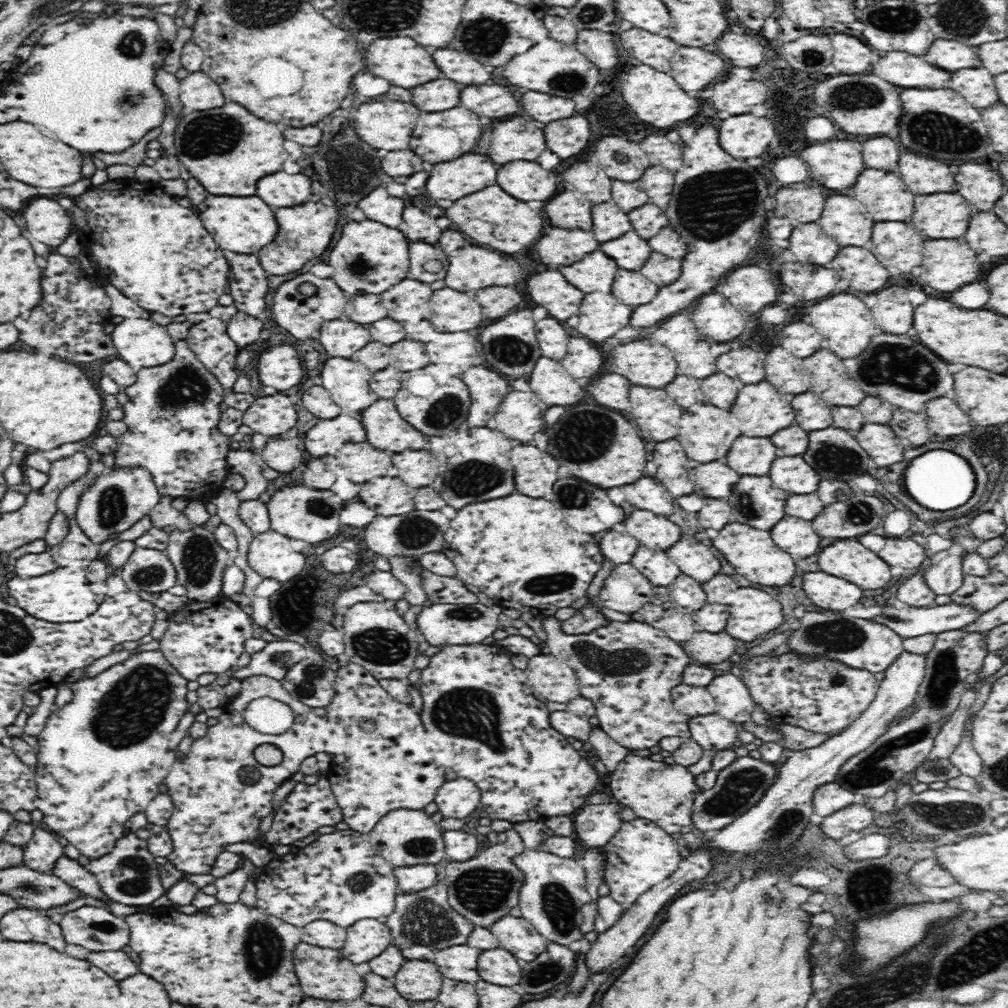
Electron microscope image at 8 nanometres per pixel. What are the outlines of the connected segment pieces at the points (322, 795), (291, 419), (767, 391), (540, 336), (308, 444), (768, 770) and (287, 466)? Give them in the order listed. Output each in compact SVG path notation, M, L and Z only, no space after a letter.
M320 776L316 784L308 785L296 778L296 785L286 797L280 809L274 814L272 826L262 836L263 845L273 848L278 844L284 846L310 836L323 826L334 827L342 821L342 811L338 806L336 797L332 794L330 783L325 776Z
M285 393L256 396L252 406L243 411L243 424L258 434L282 434L296 426L298 414Z
M758 382L758 384L748 384L738 392L736 402L732 404L732 408L728 410L730 416L727 418L729 423L740 429L741 435L744 436L772 436L774 432L794 424L794 410L790 406L792 396L790 394L778 394L774 390L774 386L770 386L768 382Z
M550 316L538 321L535 326L537 343L543 356L561 361L566 356L571 340L564 326Z
M336 416L332 420L322 420L316 426L312 426L306 432L304 448L312 456L320 456L320 450L328 452L336 444L346 442L364 442L366 432L362 428L362 422L350 418L350 416Z
M748 756L736 757L730 764L717 771L714 786L703 791L694 799L692 819L698 830L706 833L717 832L728 824L734 823L742 814L750 810L770 786L774 784L778 773L774 764Z
M270 440L261 457L270 468L288 474L302 462L302 450L288 440Z

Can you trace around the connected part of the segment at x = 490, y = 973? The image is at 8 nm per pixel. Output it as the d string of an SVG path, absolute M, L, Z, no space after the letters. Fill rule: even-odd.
M501 946L482 951L478 957L477 970L482 980L503 987L514 986L522 978L518 958Z

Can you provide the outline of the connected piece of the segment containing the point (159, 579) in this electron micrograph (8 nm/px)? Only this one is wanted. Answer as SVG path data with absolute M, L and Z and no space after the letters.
M136 547L119 574L128 591L167 591L176 586L176 571L165 552Z

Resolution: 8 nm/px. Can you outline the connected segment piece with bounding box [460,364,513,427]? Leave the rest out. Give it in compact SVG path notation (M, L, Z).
M472 365L466 372L462 373L460 378L466 383L470 393L471 405L470 414L468 414L468 424L470 426L486 427L486 422L498 412L498 408L504 400L505 394L512 391L511 379L505 375L496 372L487 365Z

